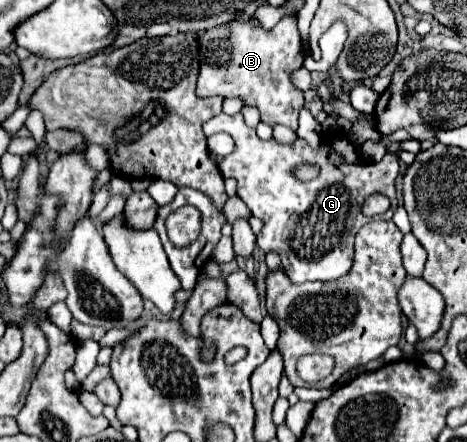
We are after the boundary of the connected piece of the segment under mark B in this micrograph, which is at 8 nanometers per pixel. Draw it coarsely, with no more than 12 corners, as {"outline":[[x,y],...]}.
{"outline":[[295,16],[201,32],[199,98],[241,98],[297,130]]}

